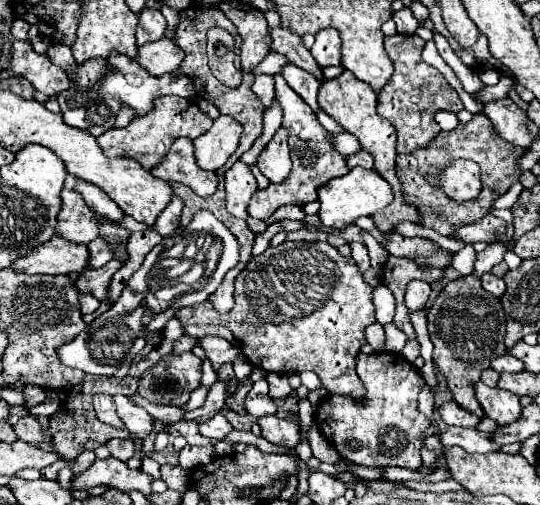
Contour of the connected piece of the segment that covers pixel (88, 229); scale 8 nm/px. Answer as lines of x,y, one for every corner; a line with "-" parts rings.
72,187
62,189
62,211
58,213
58,233
74,243
90,243
98,237
96,213

